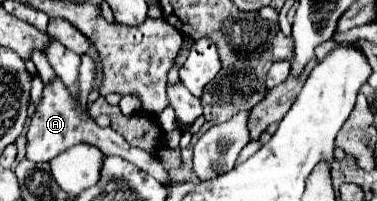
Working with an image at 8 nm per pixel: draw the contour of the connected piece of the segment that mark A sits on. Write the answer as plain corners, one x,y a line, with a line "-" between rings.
81,54
79,92
75,96
71,96
71,92
67,92
67,86
57,76
51,82
45,84
43,94
41,94
41,104
37,104
35,114
31,118
31,124
29,124
29,130
27,130
27,144
25,144
27,158
33,160
33,162
49,162
59,152
63,152
63,150
67,150
75,144
85,142
85,144
97,146
107,156
121,156
123,160
129,160
129,162
137,164
143,172
147,172
147,176
151,176
159,182
171,182
169,174
163,170
159,160
149,156
145,150
127,144
127,140
121,134
117,134
111,126
109,128
97,126
95,120
87,114
87,98
89,98
89,92
91,92
93,84
95,84
95,60
87,54

